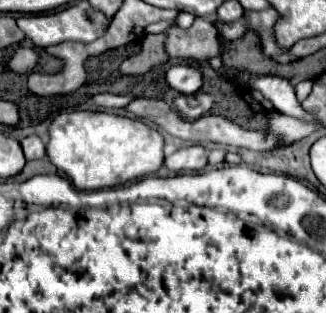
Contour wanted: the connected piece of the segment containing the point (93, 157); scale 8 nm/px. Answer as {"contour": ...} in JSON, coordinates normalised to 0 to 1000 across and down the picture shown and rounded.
{"contour":[[[193,351],[150,403],[150,511],[193,543],[230,601],[310,607],[475,556],[506,511],[500,435],[433,383],[328,358]]]}

